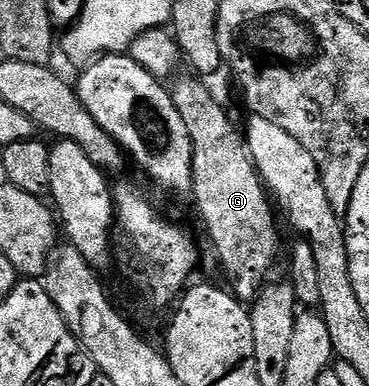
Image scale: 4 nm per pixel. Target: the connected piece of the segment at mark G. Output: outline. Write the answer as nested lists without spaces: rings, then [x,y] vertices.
[[[186,74],[169,91],[177,106],[177,114],[181,114],[181,122],[185,122],[185,130],[189,130],[191,139],[191,187],[195,204],[199,207],[199,216],[215,243],[215,252],[231,279],[229,288],[240,301],[251,302],[268,283],[271,271],[275,268],[275,252],[279,248],[279,228],[275,225],[276,209],[269,199],[269,193],[259,178],[259,172],[251,161],[247,142],[242,131],[235,129],[231,116],[211,97],[202,79]]]

